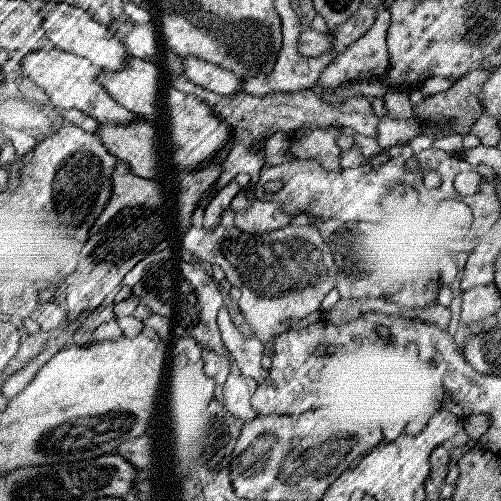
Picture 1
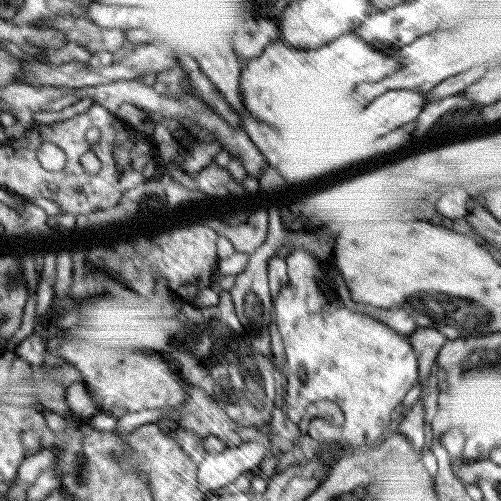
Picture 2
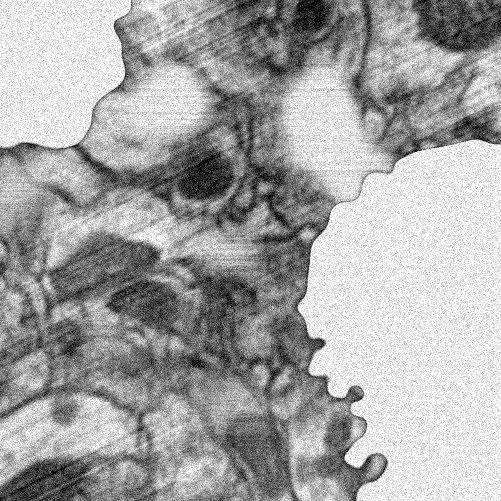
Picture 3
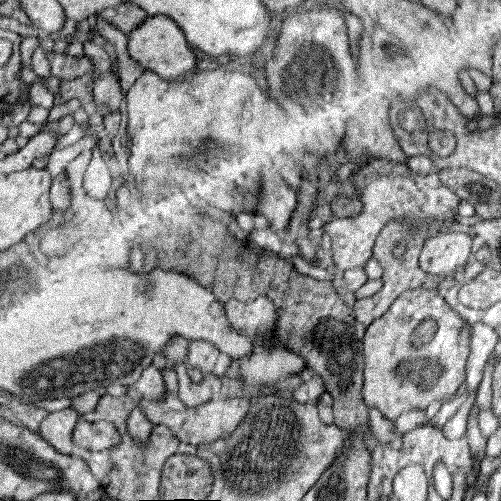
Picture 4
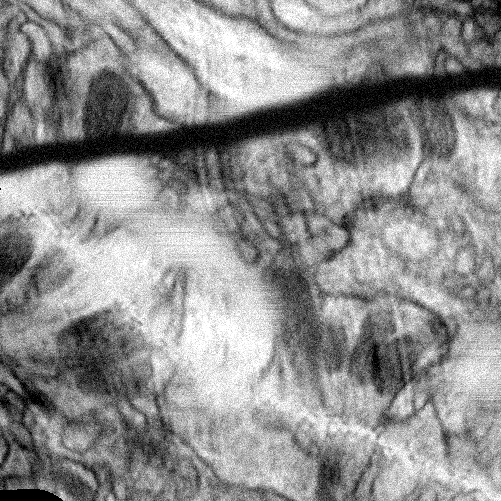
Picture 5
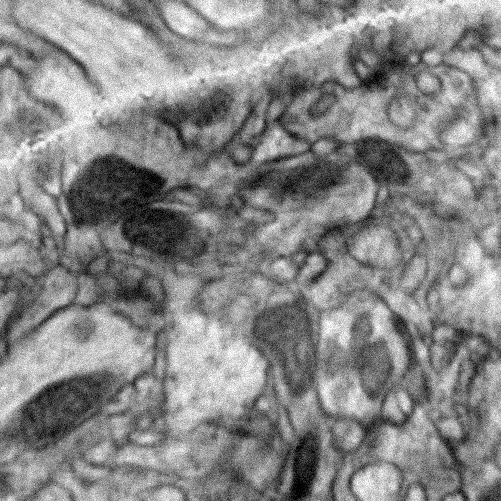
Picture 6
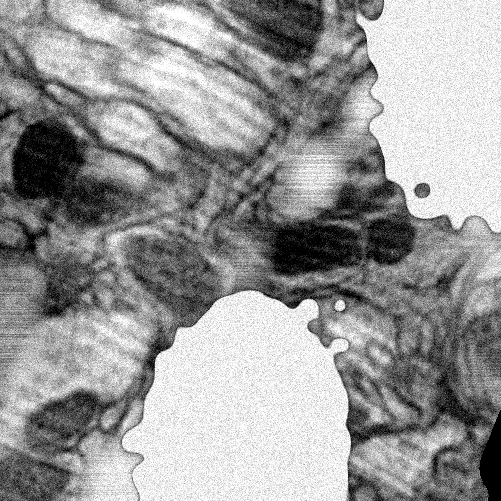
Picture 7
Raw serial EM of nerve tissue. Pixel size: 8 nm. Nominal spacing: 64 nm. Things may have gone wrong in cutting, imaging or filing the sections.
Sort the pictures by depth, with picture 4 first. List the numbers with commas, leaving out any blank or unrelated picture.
4, 3, 6, 5, 1, 7, 2

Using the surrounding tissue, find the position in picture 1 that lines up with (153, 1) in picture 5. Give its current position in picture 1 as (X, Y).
(103, 70)

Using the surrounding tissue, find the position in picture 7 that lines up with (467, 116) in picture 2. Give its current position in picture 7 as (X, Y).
(43, 137)

